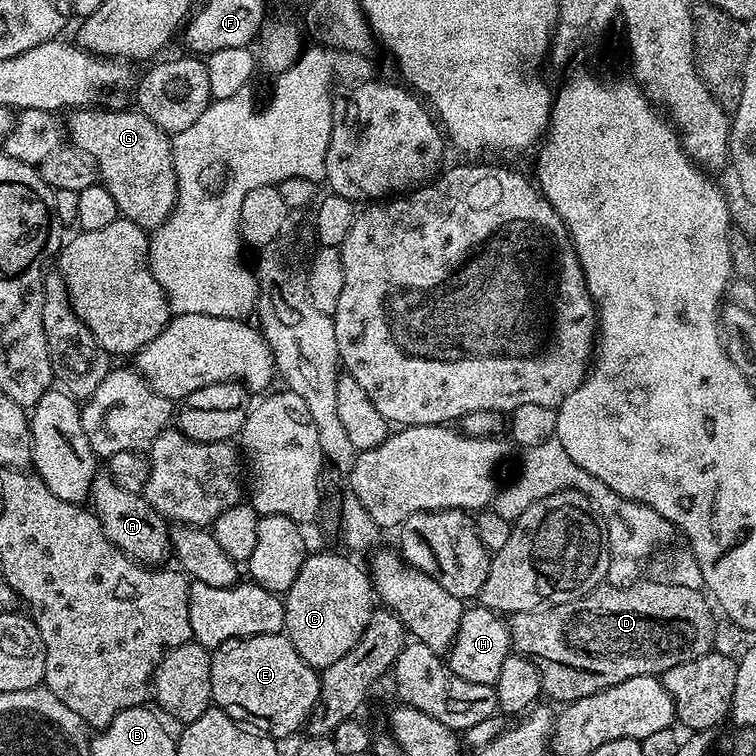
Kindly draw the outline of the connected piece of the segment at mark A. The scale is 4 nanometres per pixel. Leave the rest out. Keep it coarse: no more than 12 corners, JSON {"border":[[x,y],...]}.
{"border":[[107,471],[92,479],[90,508],[131,560],[160,566],[172,538],[141,493]]}

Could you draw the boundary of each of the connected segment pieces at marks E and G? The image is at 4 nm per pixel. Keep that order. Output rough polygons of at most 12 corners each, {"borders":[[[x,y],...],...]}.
{"borders":[[[287,635],[211,649],[215,707],[283,742],[320,703]],[[139,110],[69,111],[118,210],[145,230],[176,205],[169,133]]]}

